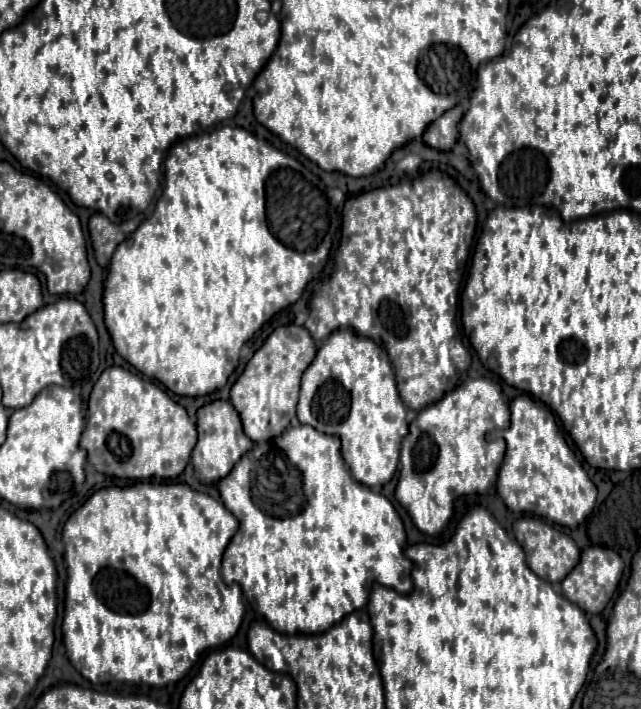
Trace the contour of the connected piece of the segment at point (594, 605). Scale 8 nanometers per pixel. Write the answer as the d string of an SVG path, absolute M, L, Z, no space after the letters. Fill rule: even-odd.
M590 546L590 548L582 550L582 558L580 558L580 564L576 566L576 570L572 570L572 574L568 574L568 578L564 578L562 594L570 602L580 606L584 612L600 614L606 608L606 604L610 602L610 598L614 596L622 574L624 574L624 562L614 550L602 548L602 546Z

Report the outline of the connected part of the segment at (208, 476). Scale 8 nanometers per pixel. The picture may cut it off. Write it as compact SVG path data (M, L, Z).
M216 400L198 410L198 444L192 452L192 464L202 484L216 484L218 480L226 478L232 472L234 464L254 446L256 444L244 434L240 416L230 402Z

